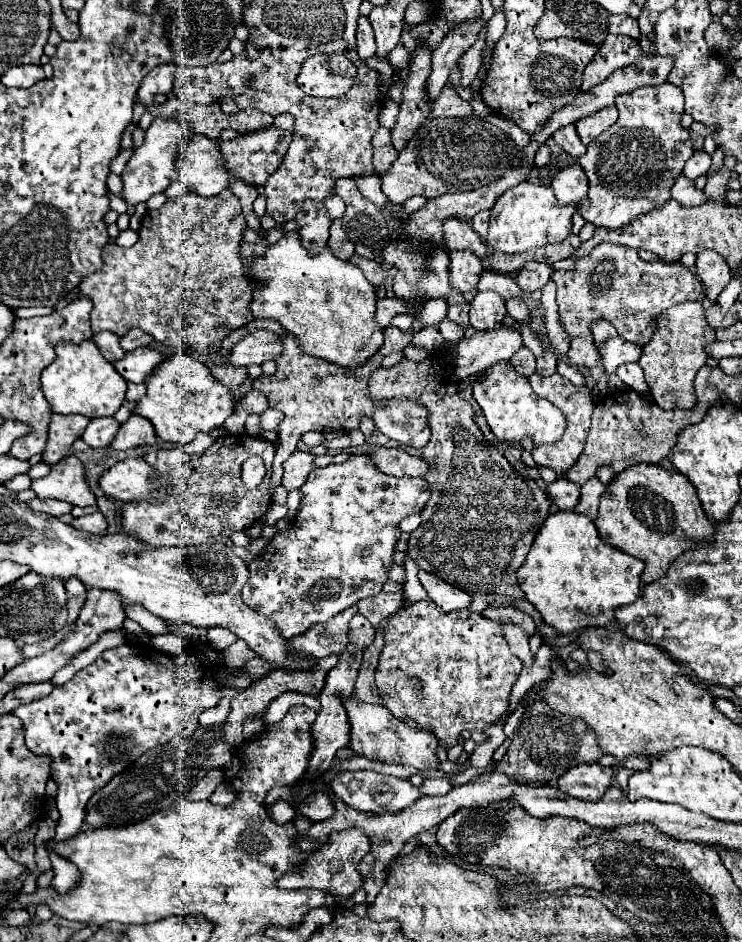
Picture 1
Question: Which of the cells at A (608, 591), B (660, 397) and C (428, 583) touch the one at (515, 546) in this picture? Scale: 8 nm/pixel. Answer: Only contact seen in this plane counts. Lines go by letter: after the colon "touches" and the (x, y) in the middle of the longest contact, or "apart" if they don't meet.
A: touches (525, 558)
B: apart
C: touches (446, 581)

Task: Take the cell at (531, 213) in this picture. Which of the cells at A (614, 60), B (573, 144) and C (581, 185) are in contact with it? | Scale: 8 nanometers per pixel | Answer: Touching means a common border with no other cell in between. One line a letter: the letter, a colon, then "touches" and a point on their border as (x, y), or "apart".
A: apart
B: apart
C: touches (557, 199)

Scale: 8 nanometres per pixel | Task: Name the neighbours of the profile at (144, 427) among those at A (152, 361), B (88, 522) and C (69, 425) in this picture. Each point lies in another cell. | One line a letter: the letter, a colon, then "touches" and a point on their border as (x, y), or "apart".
A: apart
B: apart
C: apart

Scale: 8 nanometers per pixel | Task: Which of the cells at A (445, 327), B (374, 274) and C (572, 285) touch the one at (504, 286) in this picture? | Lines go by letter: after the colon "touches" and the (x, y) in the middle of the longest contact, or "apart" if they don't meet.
A: apart
B: apart
C: apart

